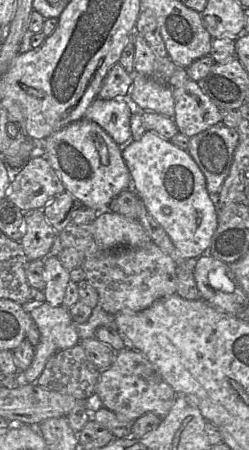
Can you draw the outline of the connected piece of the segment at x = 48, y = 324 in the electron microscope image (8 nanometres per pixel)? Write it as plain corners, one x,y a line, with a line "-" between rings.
45,301
40,305
31,306
29,313
40,331
40,341
35,346
31,365
21,373
21,382
33,384
54,353
71,348
79,344
81,340
69,308
64,305
51,306

